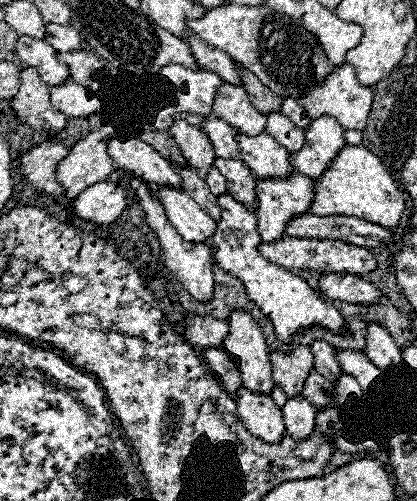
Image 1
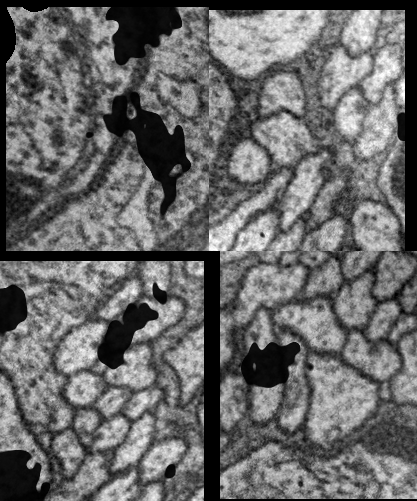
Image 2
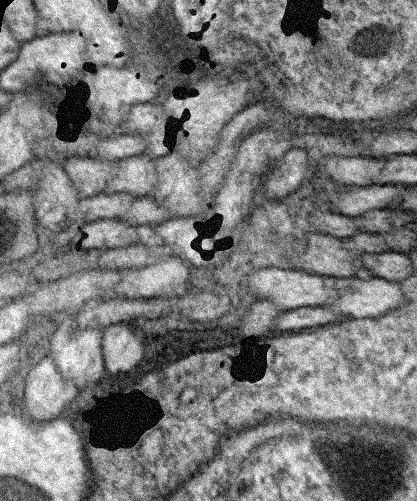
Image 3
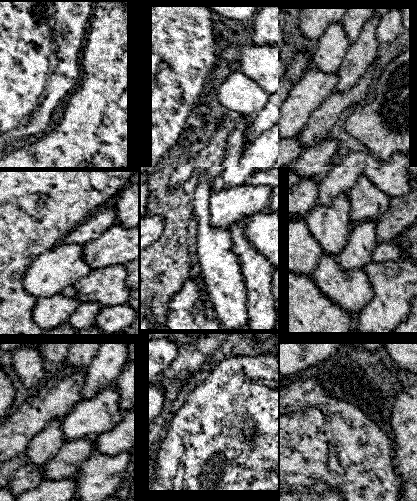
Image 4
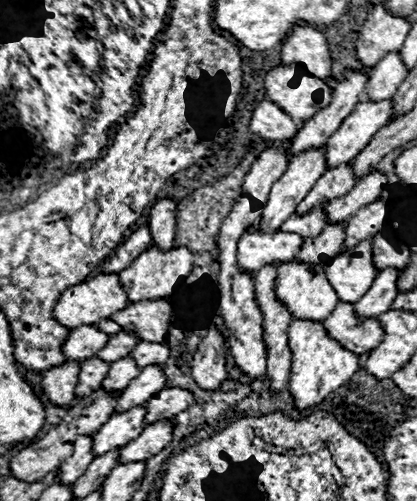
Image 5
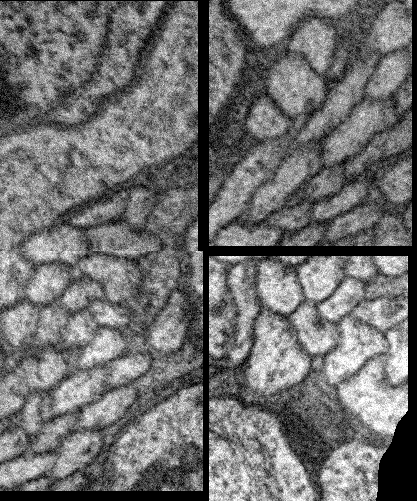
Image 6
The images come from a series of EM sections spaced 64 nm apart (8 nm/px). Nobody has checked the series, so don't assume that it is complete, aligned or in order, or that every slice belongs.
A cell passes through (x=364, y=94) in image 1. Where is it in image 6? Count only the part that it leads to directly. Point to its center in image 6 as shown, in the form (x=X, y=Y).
(x=350, y=357)

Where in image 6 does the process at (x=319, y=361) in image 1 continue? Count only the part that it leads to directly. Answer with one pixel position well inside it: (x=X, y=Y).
(x=108, y=314)

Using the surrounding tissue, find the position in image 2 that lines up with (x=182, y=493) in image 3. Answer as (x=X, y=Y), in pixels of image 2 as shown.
(x=136, y=76)

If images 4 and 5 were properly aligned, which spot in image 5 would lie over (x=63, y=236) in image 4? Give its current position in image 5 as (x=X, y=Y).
(x=94, y=265)

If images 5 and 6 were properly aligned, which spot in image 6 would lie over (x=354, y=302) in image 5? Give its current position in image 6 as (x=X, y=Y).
(x=314, y=306)

